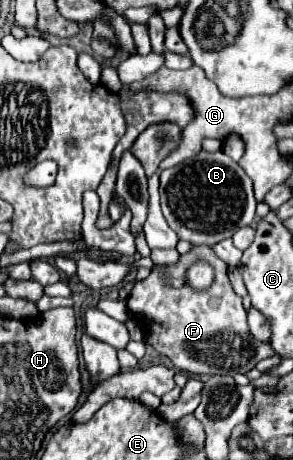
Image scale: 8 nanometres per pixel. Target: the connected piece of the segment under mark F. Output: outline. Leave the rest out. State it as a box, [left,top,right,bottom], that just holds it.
[126,245,274,375]

